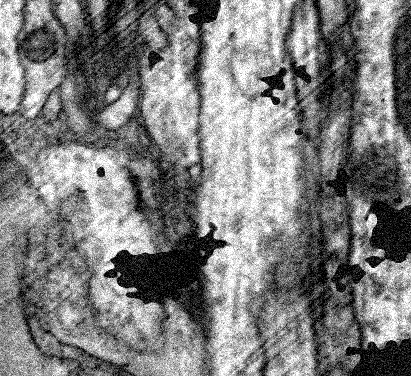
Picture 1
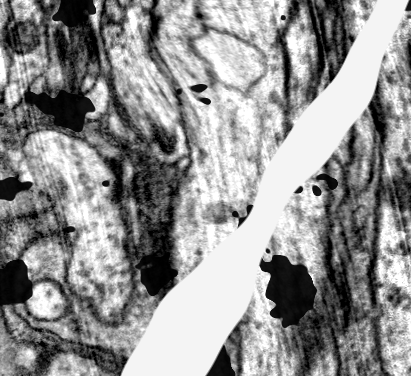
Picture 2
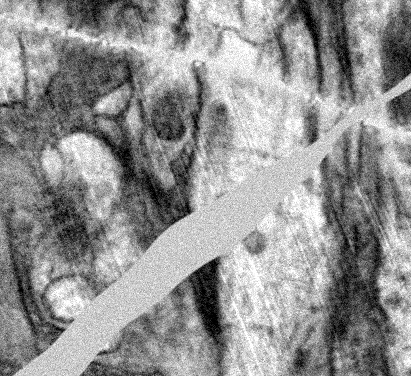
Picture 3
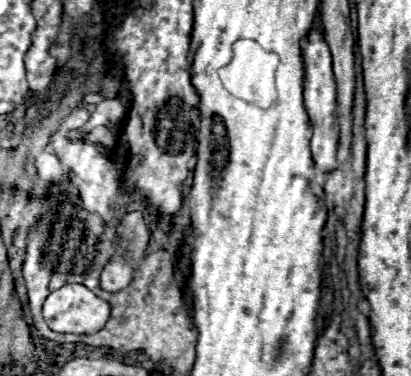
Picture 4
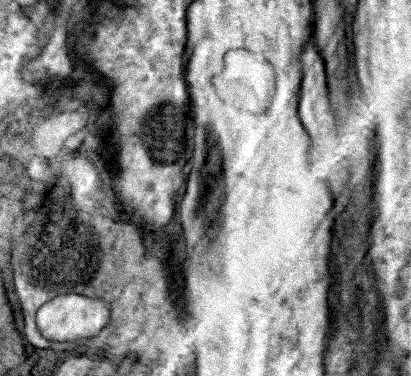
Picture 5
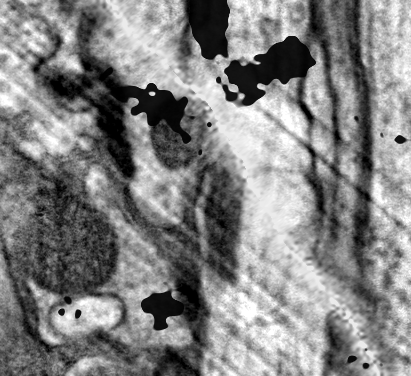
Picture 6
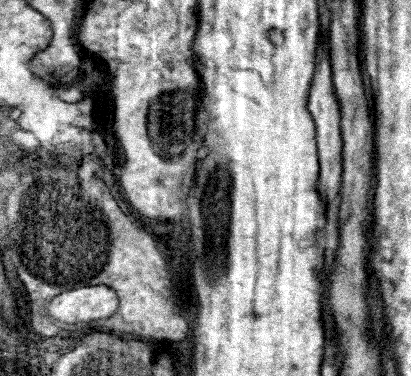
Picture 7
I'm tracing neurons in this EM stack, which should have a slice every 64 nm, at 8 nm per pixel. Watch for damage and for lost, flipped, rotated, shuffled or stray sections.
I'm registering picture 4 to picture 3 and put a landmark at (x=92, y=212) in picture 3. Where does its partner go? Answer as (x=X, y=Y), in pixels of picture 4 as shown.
(x=92, y=224)

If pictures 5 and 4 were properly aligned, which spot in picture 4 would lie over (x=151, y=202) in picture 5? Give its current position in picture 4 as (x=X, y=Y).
(x=158, y=193)

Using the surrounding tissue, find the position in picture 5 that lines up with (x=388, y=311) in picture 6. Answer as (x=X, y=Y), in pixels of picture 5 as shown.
(x=402, y=310)

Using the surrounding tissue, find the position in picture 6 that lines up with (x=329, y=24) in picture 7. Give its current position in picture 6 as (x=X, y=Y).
(x=323, y=16)

